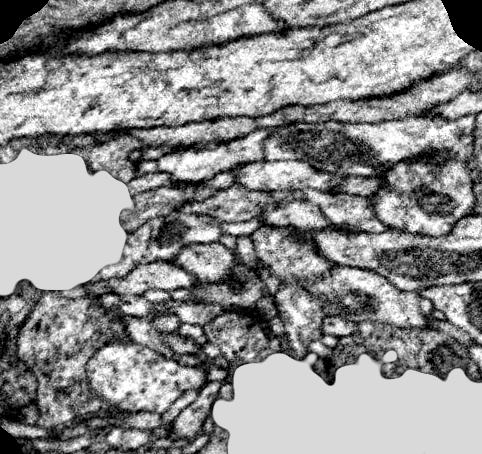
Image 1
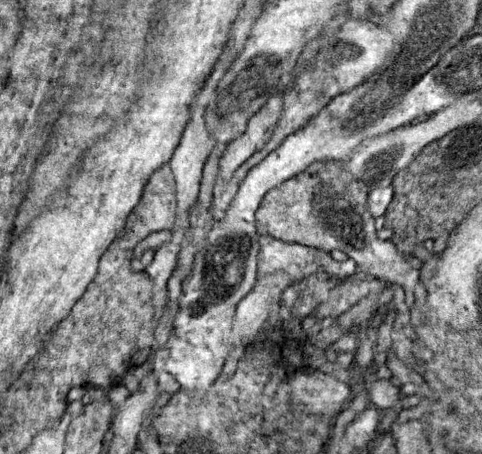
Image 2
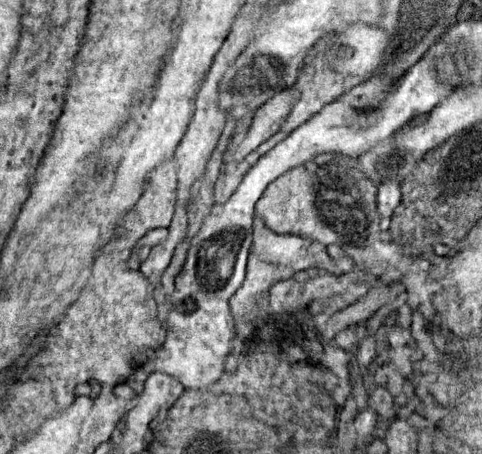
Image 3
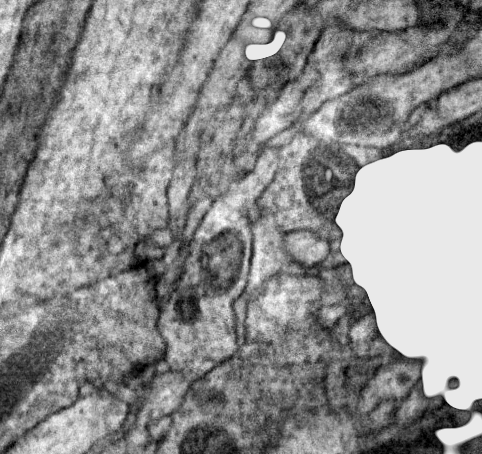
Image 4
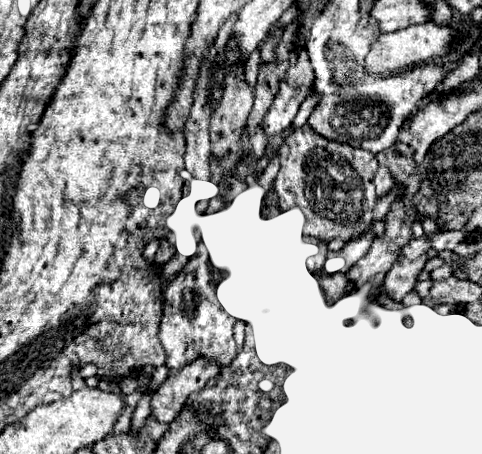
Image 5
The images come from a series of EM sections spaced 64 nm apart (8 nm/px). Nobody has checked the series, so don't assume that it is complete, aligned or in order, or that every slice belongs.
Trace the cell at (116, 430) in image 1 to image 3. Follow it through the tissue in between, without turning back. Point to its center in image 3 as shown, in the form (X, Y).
(366, 421)

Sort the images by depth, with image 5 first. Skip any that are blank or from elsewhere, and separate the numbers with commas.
5, 4, 3, 2, 1

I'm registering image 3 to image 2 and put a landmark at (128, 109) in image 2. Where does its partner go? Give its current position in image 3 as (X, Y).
(129, 104)

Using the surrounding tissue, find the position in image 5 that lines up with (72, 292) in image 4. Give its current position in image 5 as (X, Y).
(78, 299)

